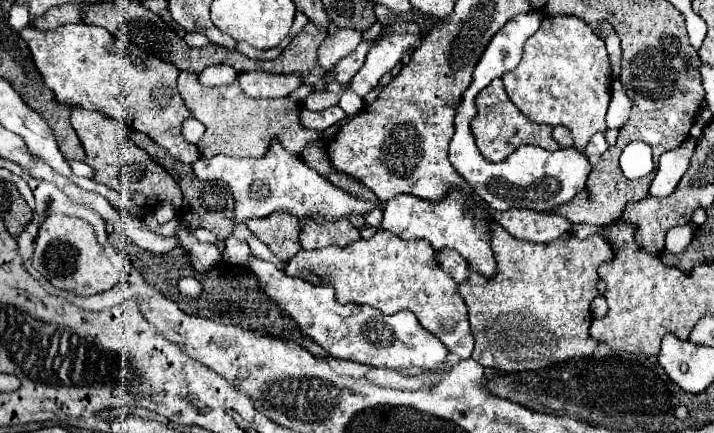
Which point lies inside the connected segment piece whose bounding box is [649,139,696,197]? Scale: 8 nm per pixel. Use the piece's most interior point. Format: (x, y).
(673, 164)

